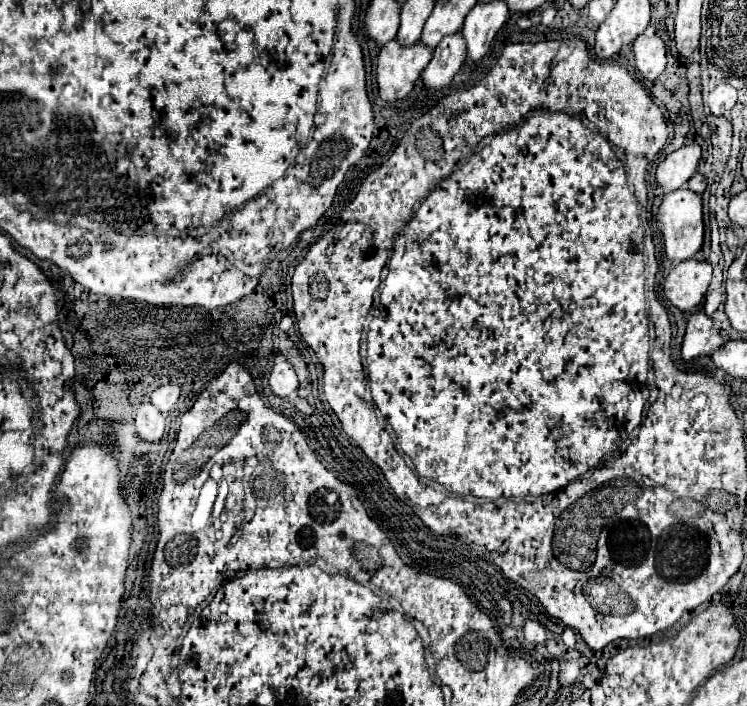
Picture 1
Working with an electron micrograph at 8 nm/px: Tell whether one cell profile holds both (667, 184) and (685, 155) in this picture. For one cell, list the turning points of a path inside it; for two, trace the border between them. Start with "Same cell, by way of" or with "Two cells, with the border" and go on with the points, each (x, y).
Same cell, by way of (678, 171)

